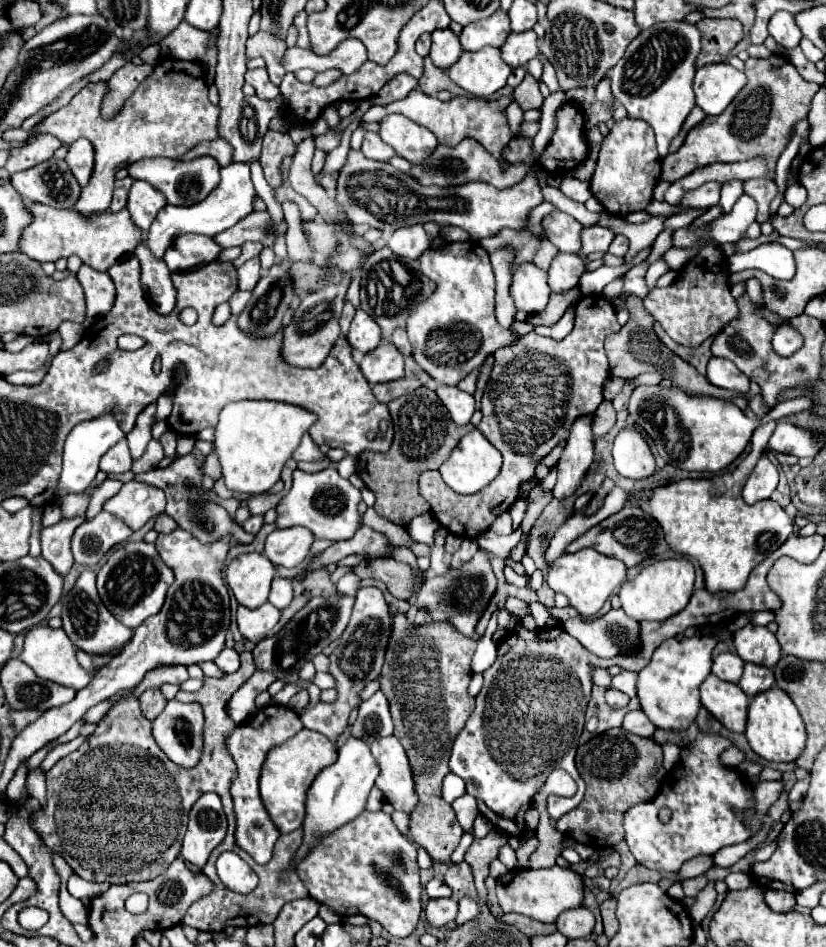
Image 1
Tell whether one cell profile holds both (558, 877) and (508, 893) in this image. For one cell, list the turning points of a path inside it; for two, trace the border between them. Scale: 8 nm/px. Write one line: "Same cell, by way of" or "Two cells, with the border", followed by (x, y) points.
Same cell, by way of (536, 890)

